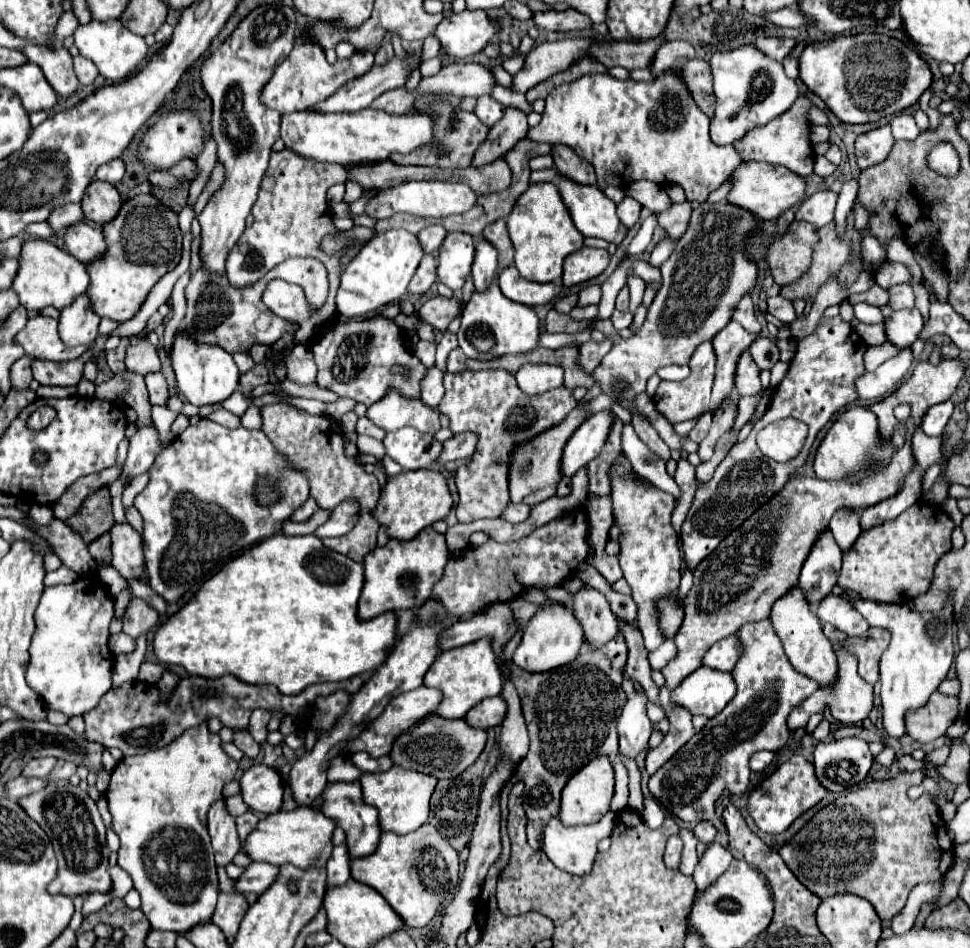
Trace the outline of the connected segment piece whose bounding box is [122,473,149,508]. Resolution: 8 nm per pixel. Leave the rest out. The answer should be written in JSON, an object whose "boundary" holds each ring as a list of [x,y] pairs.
{"boundary":[[[148,473],[134,478],[126,487],[122,494],[122,504],[124,508],[133,506],[135,497],[146,487],[149,481]]]}

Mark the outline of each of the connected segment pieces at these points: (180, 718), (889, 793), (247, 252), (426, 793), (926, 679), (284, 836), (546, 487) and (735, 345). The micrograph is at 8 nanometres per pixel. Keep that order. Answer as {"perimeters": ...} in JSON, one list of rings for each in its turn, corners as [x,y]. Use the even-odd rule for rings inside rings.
{"perimeters":[[[[224,675],[220,679],[204,679],[204,677],[184,677],[180,679],[174,695],[170,701],[160,701],[160,693],[154,685],[142,683],[142,681],[130,681],[122,683],[120,687],[110,687],[110,691],[100,699],[100,705],[96,709],[90,709],[84,713],[86,721],[86,739],[100,743],[102,747],[118,747],[124,755],[138,755],[162,749],[170,741],[174,741],[178,735],[182,735],[186,729],[196,727],[204,723],[204,719],[218,717],[226,727],[234,731],[246,731],[250,713],[256,707],[268,709],[268,711],[284,711],[286,715],[296,715],[304,705],[310,705],[316,701],[316,697],[332,695],[342,689],[349,694],[354,694],[364,685],[360,676],[346,681],[320,683],[310,685],[296,697],[280,695],[280,691],[272,685],[246,685],[238,681],[232,675]]],[[[925,770],[914,773],[902,771],[890,779],[876,781],[876,803],[870,803],[870,783],[838,797],[832,805],[824,807],[790,843],[780,849],[780,857],[784,859],[788,869],[804,883],[804,887],[820,899],[840,893],[852,893],[868,899],[882,919],[892,919],[906,905],[908,893],[914,885],[922,881],[940,881],[954,859],[954,845],[950,841],[948,845],[942,845],[942,841],[950,837],[946,835],[946,823],[942,821],[934,801],[926,795],[922,795],[920,799],[910,799],[906,793],[908,787],[922,781],[924,774]],[[884,809],[896,811],[896,819],[892,823],[882,819],[880,813]]],[[[272,151],[268,173],[264,173],[260,191],[258,191],[258,201],[252,207],[254,215],[254,225],[246,227],[238,245],[232,247],[226,260],[225,271],[228,280],[234,287],[246,287],[258,281],[258,275],[268,273],[274,269],[274,265],[286,261],[288,257],[314,257],[320,263],[324,263],[328,271],[329,293],[326,303],[318,311],[310,311],[306,303],[300,307],[300,319],[298,319],[298,331],[294,341],[308,345],[316,329],[334,317],[336,305],[336,289],[340,283],[340,255],[326,255],[320,251],[320,241],[328,233],[338,233],[332,225],[332,219],[328,215],[328,203],[326,203],[326,191],[334,183],[344,183],[346,181],[346,165],[328,165],[322,161],[304,161],[304,157],[296,157],[296,153],[288,151]]],[[[394,765],[392,769],[384,771],[384,773],[364,773],[360,777],[360,783],[362,783],[362,791],[364,791],[364,801],[368,805],[376,807],[380,813],[382,831],[406,835],[406,833],[418,829],[420,825],[424,825],[428,821],[430,797],[434,793],[438,779],[428,777],[424,773],[400,769],[398,765]]],[[[852,601],[852,605],[864,615],[870,625],[878,625],[892,635],[888,649],[880,657],[880,697],[886,733],[892,737],[904,737],[906,711],[926,705],[928,697],[938,689],[938,685],[946,679],[950,671],[954,659],[952,607],[946,605],[938,613],[924,613],[914,611],[906,605],[886,605],[876,601]]],[[[298,807],[296,811],[280,811],[262,819],[256,829],[246,837],[242,851],[252,861],[268,861],[272,865],[292,863],[300,869],[324,867],[332,851],[334,821],[310,807]]],[[[576,407],[570,411],[570,415],[556,425],[554,429],[548,429],[546,433],[534,437],[532,441],[520,445],[512,453],[512,467],[510,467],[510,499],[512,503],[526,503],[526,505],[538,505],[552,495],[556,495],[556,485],[562,479],[560,475],[560,459],[564,445],[572,431],[586,419],[586,407]]],[[[730,321],[716,337],[714,337],[714,351],[716,351],[716,379],[714,379],[714,389],[712,389],[712,401],[710,409],[714,411],[720,407],[720,403],[730,397],[734,389],[734,371],[736,371],[736,361],[744,349],[750,347],[750,343],[756,337],[748,333],[740,323]]]]}

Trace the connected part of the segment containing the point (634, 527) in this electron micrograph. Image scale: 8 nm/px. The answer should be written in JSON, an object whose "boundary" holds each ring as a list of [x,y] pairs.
{"boundary":[[[624,453],[618,455],[610,473],[612,515],[614,525],[620,529],[618,559],[624,571],[624,579],[632,587],[632,597],[638,603],[638,625],[644,635],[646,649],[654,651],[664,641],[664,635],[658,627],[658,613],[654,603],[674,591],[680,585],[682,575],[682,553],[678,547],[678,535],[670,525],[670,515],[676,499],[670,493],[664,493],[648,481],[640,479]]]}

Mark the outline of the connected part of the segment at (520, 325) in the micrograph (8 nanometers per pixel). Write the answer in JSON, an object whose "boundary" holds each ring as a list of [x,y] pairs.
{"boundary":[[[496,275],[486,291],[474,289],[470,301],[466,303],[466,309],[462,313],[462,325],[458,331],[458,343],[468,357],[488,361],[506,353],[526,353],[534,349],[538,345],[538,335],[540,335],[540,325],[534,309],[508,301],[500,293],[498,275]]]}

